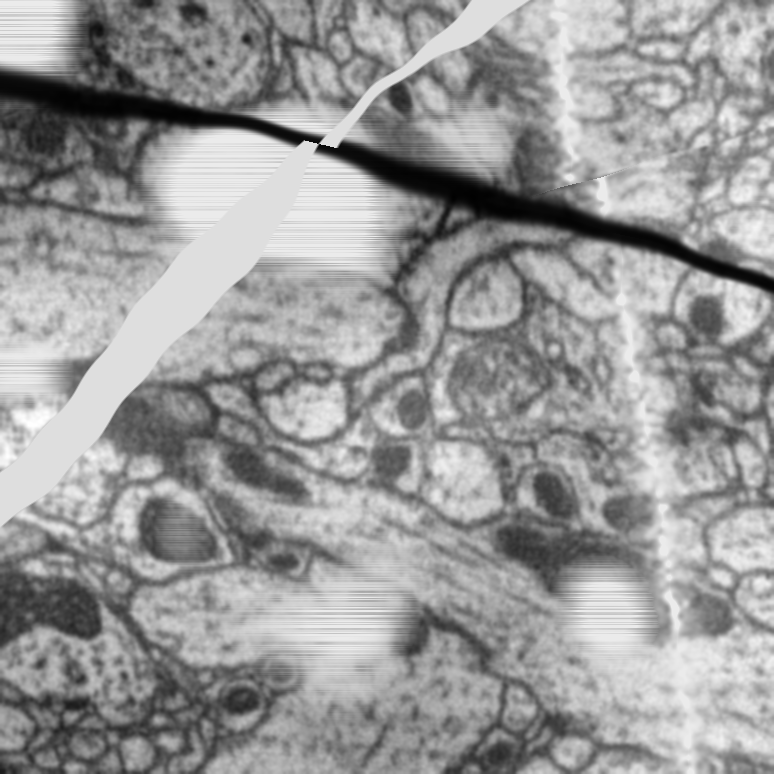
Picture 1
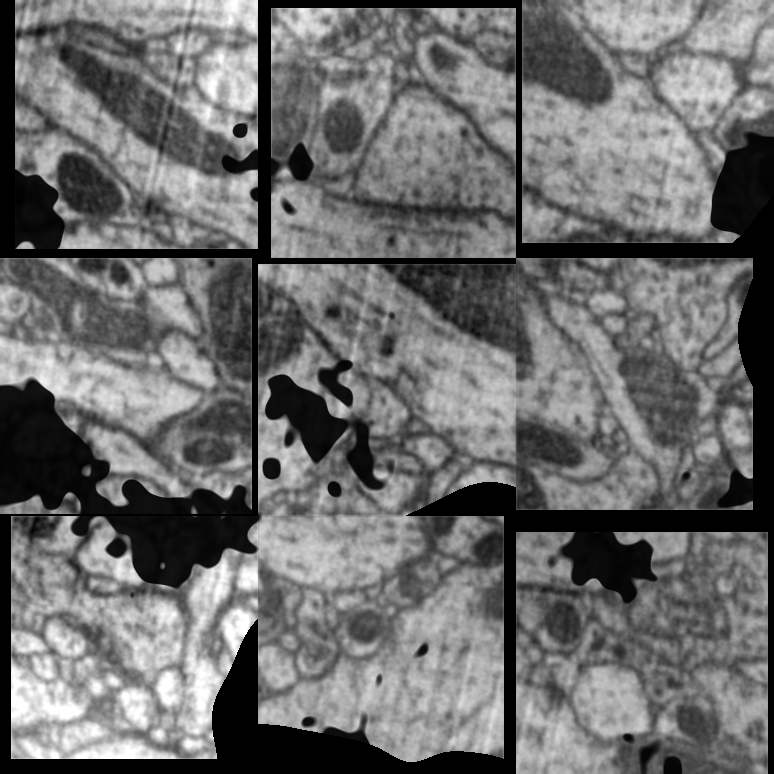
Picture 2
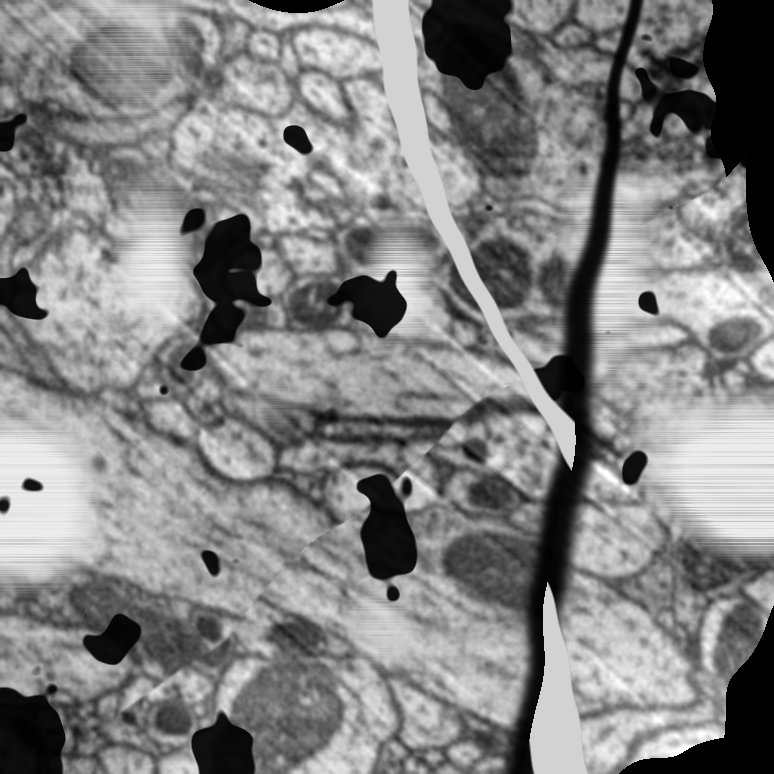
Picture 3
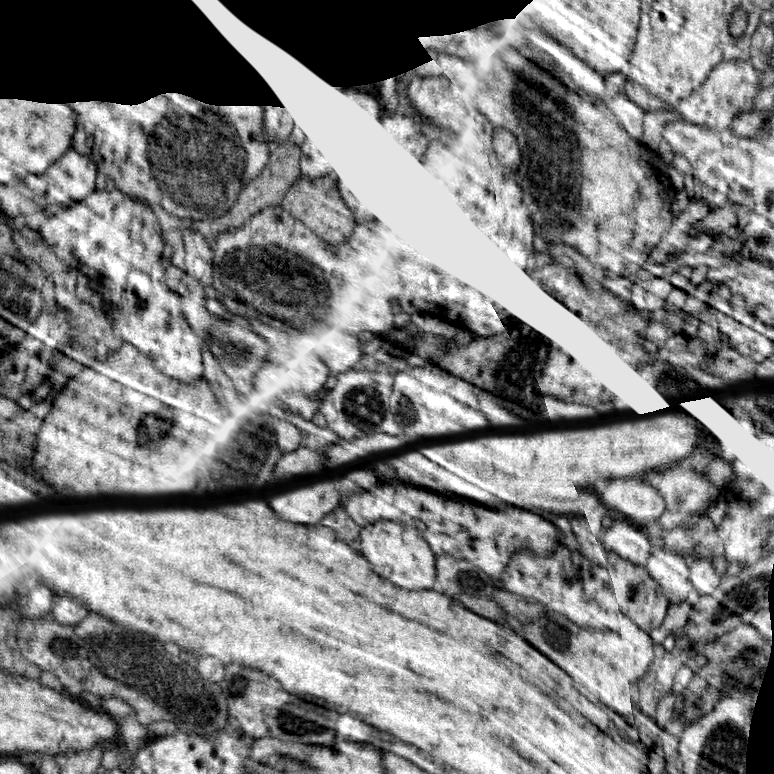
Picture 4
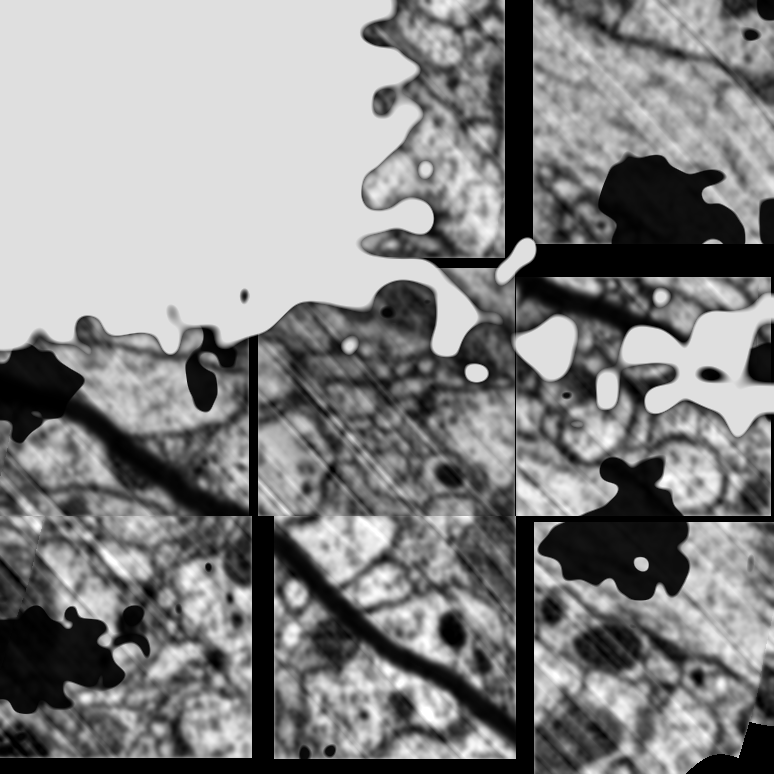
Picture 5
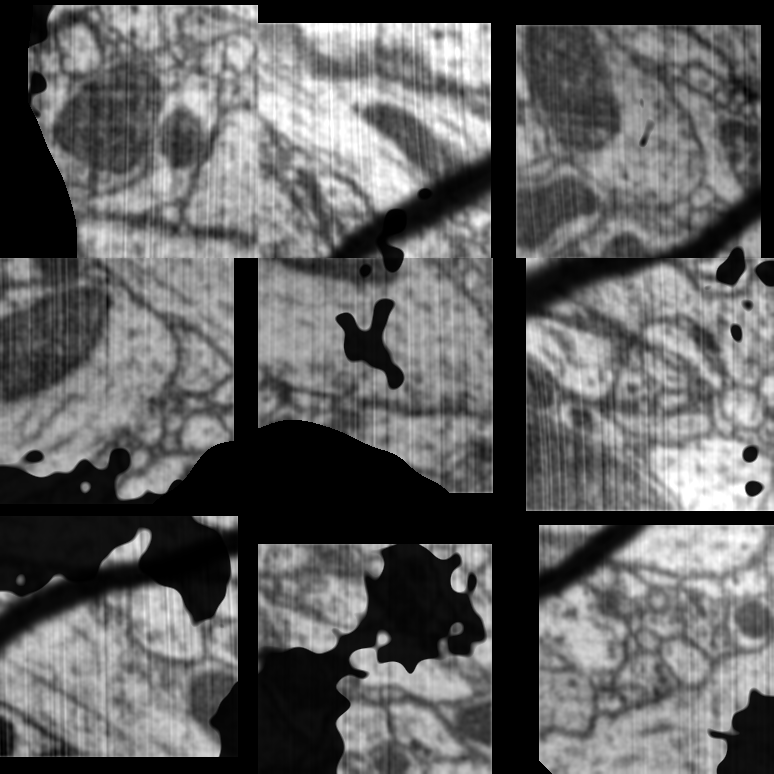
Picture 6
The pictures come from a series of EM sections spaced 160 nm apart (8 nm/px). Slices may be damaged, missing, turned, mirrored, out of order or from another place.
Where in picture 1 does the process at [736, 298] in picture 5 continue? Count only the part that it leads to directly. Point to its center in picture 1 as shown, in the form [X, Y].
[714, 302]

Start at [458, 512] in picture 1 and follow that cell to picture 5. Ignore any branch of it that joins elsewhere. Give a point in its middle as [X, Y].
[684, 476]

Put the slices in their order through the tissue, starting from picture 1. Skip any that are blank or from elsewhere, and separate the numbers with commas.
1, 2, 6, 3, 4, 5

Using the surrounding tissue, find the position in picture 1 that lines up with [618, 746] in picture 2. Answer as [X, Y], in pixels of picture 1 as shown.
[470, 520]

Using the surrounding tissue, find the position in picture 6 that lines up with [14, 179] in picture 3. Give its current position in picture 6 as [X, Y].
[177, 77]

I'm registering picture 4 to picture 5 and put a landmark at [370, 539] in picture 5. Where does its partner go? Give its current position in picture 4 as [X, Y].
[76, 125]

